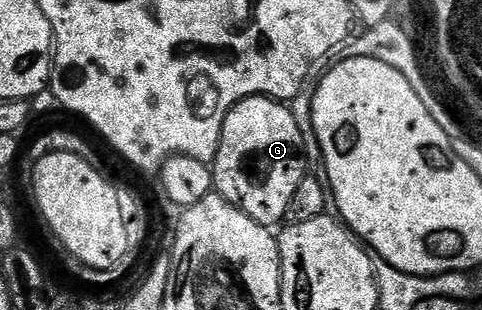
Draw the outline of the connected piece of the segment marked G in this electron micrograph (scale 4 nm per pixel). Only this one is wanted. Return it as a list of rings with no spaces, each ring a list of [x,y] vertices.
[[[250,95],[227,114],[213,164],[213,187],[237,209],[253,217],[253,221],[257,221],[262,227],[278,228],[286,220],[289,201],[293,201],[293,195],[297,193],[303,176],[308,171],[301,129],[297,129],[297,121],[286,102],[269,99],[266,95]]]

